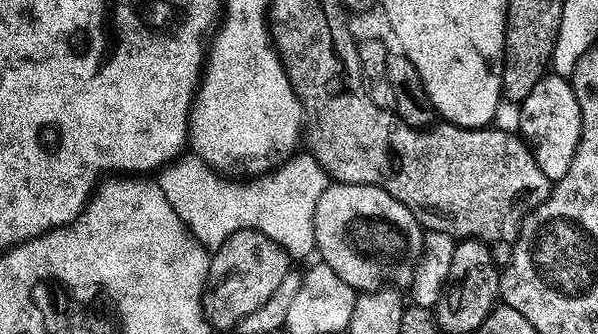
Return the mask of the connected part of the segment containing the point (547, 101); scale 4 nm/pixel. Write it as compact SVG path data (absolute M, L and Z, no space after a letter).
M549 72L538 83L534 83L534 91L526 95L524 101L519 102L520 129L519 136L528 142L538 167L542 167L542 175L555 183L566 175L574 157L574 151L580 138L580 108L578 99L572 90L572 82L567 77Z

